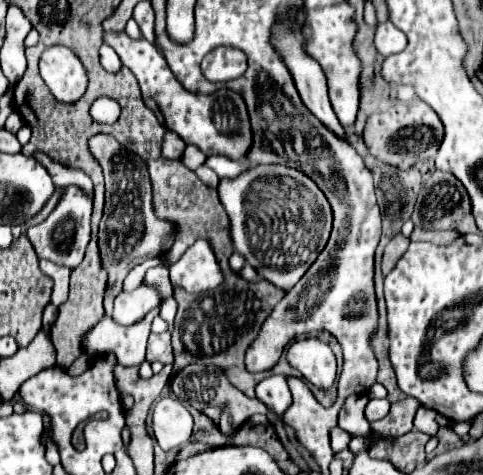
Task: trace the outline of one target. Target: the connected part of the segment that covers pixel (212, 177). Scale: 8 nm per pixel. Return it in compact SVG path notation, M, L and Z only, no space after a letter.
M205 165L197 170L197 176L205 182L205 185L211 186L211 188L217 188L217 184L219 184L219 176Z

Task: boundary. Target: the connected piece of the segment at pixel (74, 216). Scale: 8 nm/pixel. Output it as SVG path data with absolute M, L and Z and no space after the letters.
M67 186L65 192L61 194L57 206L53 208L53 212L37 226L31 226L25 234L35 250L35 254L39 258L51 260L59 266L67 266L67 268L75 268L83 256L85 256L85 248L91 240L91 208L93 208L93 200L81 192L81 188L77 186Z

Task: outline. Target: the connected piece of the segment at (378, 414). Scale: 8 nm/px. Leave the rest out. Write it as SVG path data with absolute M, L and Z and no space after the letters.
M369 400L367 408L365 408L365 418L367 422L375 422L385 418L389 412L389 402L387 400Z

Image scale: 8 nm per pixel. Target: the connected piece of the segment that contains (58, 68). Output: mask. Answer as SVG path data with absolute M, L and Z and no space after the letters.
M54 46L44 52L44 82L59 102L73 104L87 90L87 72L69 48Z

